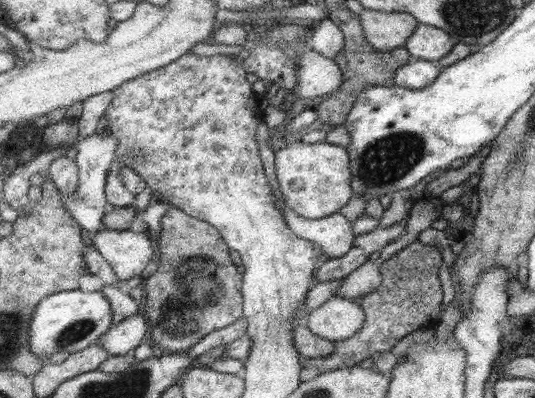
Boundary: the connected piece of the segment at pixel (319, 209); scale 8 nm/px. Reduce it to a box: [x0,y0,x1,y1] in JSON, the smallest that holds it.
[275,139,353,219]

